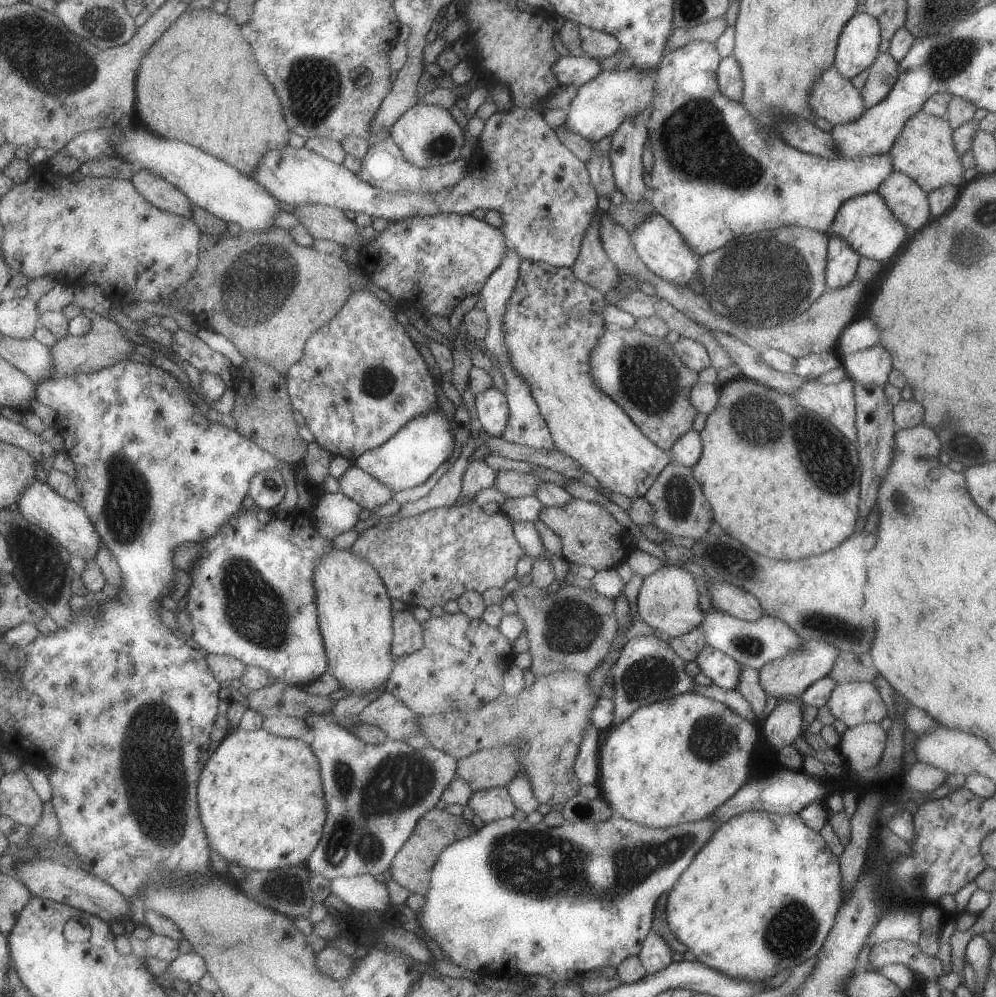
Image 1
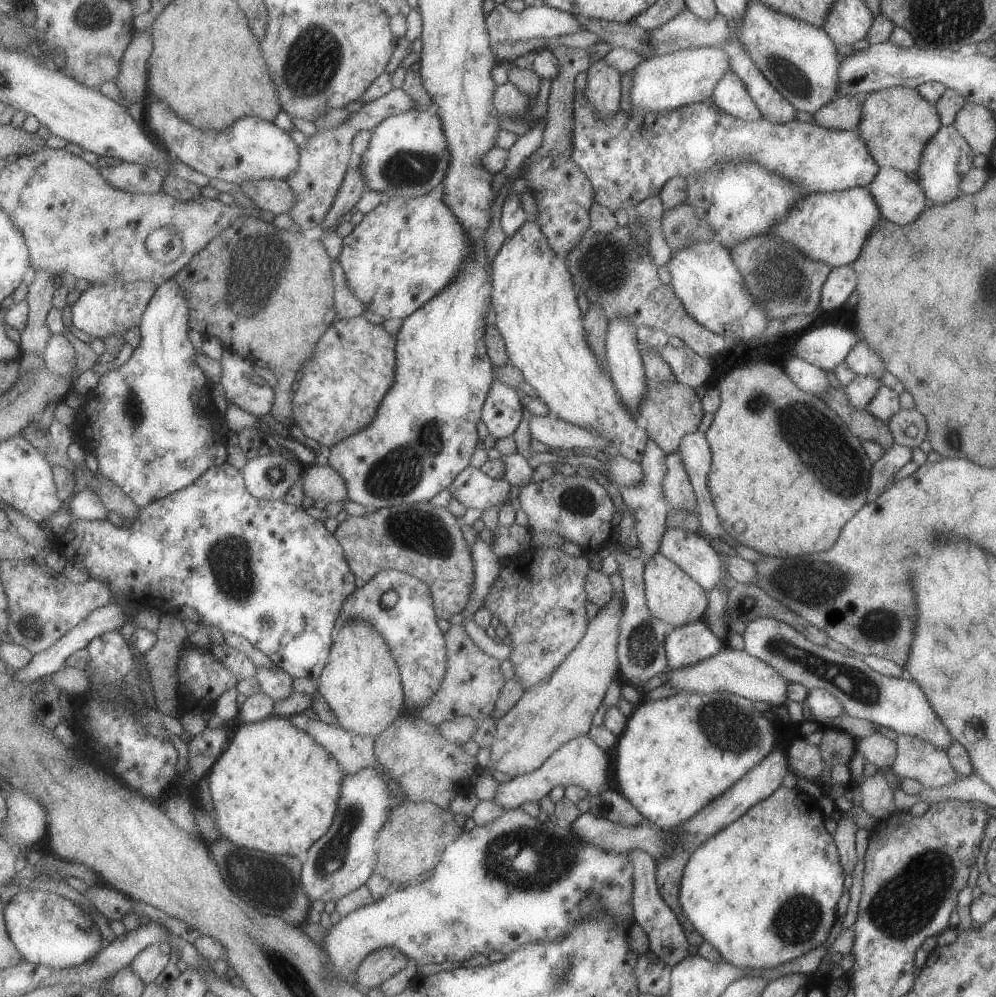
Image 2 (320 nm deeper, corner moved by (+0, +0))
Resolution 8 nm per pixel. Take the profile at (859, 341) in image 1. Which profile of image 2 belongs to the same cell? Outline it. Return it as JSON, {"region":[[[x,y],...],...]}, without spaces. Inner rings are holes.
{"region":[[[825,325],[803,332],[792,344],[788,358],[798,358],[807,364],[831,371],[844,360],[860,336],[856,330]]]}

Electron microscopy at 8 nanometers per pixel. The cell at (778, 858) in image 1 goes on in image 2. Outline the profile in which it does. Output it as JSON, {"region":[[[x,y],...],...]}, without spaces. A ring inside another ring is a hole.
{"region":[[[781,785],[768,797],[765,797],[765,800],[748,808],[740,817],[737,817],[737,820],[717,831],[691,852],[680,878],[678,901],[693,928],[696,928],[704,940],[716,949],[725,962],[743,970],[773,969],[812,951],[825,941],[829,930],[836,922],[835,905],[843,894],[843,878],[845,876],[840,868],[833,837],[823,827],[825,820],[826,817],[822,813],[818,799],[795,787],[785,788]]]}

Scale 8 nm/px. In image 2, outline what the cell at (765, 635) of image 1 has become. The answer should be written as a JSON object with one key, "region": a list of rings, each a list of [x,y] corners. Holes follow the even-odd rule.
{"region":[[[758,618],[746,625],[743,634],[745,652],[768,664],[783,680],[788,683],[799,683],[807,690],[823,689],[843,707],[846,714],[855,718],[862,718],[895,730],[899,735],[911,735],[927,742],[930,745],[946,750],[950,743],[950,734],[943,726],[941,719],[927,702],[921,687],[905,675],[901,677],[888,677],[873,671],[861,658],[841,655],[825,646],[813,644],[792,626],[775,619]]]}

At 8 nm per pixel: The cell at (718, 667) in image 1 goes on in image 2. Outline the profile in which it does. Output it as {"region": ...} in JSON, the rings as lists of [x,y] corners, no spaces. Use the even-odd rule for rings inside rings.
{"region":[[[703,620],[674,627],[664,640],[668,669],[686,667],[716,653],[725,644],[718,639]]]}

